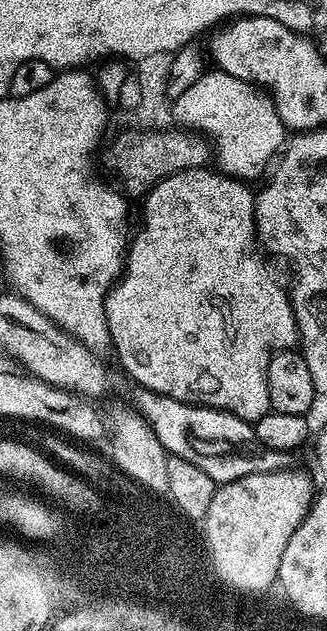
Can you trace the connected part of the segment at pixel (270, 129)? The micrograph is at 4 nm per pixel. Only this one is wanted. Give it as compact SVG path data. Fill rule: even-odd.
M220 69L206 70L183 97L172 100L172 113L182 128L202 136L210 135L221 166L218 168L242 181L260 180L287 142L285 122L279 117L268 91Z

